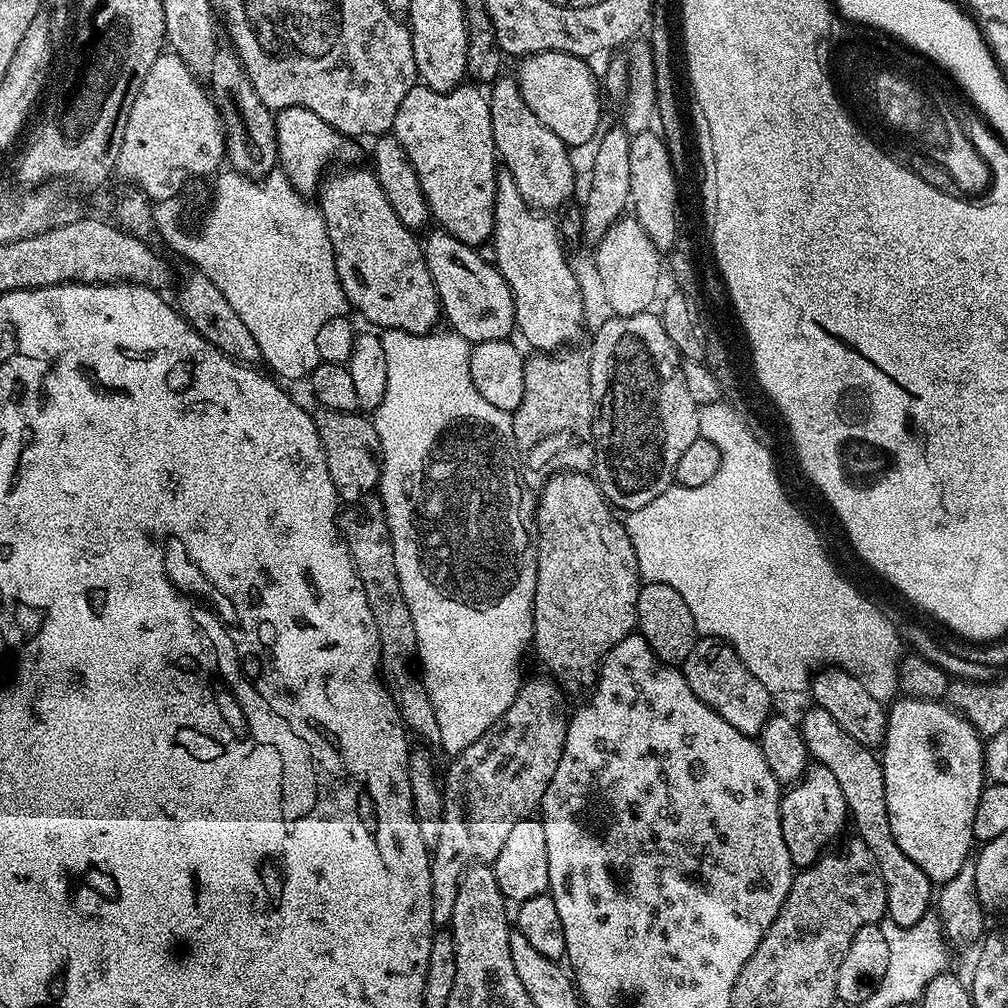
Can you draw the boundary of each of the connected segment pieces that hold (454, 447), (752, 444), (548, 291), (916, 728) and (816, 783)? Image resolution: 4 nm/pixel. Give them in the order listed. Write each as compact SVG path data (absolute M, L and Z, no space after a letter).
M387 329L380 336L382 347L386 350L386 394L376 407L374 423L380 443L380 482L378 495L384 504L384 516L388 520L390 538L394 546L394 566L398 570L398 582L410 606L410 618L414 618L414 634L418 638L416 655L418 668L422 673L425 690L430 694L430 702L436 711L440 727L441 749L450 754L466 750L470 742L482 738L495 725L500 723L502 714L516 700L516 689L522 683L520 677L520 659L524 651L529 651L532 643L532 607L536 589L536 554L530 532L524 529L520 521L520 503L524 492L520 489L520 451L516 448L512 417L507 412L490 406L478 389L474 387L474 378L470 378L470 345L457 332L451 330L433 330L427 336L410 334L402 330Z
M728 402L706 404L700 408L700 436L714 442L714 446L718 446L722 454L722 466L718 474L714 474L714 478L710 478L710 482L705 482L702 486L667 488L662 494L658 494L658 498L654 498L654 502L646 502L646 506L638 506L638 510L627 513L624 520L624 528L630 534L630 542L638 558L641 581L674 586L674 590L678 590L678 594L686 598L686 606L690 606L690 614L694 614L697 633L701 637L717 636L719 640L729 644L738 654L738 658L742 658L750 674L754 674L754 678L758 678L758 682L762 682L762 686L766 686L768 692L773 694L779 694L779 692L807 693L817 669L821 666L831 666L840 668L843 672L849 672L854 678L858 678L858 682L862 682L862 686L866 686L866 691L874 694L874 698L878 698L880 704L887 705L895 701L898 696L896 665L899 664L902 655L901 633L899 636L895 626L846 577L840 576L839 570L832 565L832 560L828 557L828 552L824 549L815 526L796 509L799 508L797 501L785 497L784 483L778 471L777 461L774 459L773 450L755 437L754 433L748 429L747 422Z
M497 171L494 186L494 226L490 241L497 255L495 266L502 278L506 278L512 291L518 332L524 335L525 342L532 350L539 350L544 354L571 345L568 343L579 338L580 327L584 324L584 292L580 289L579 278L572 273L572 268L568 265L561 229L552 219L551 215L538 212L528 205L526 198L522 198L522 193L518 191L514 178L510 178L508 172Z
M900 698L887 709L887 714L888 729L882 745L882 763L890 830L894 834L894 842L902 846L902 854L917 864L932 879L933 885L943 886L962 870L964 864L969 863L973 855L974 810L978 810L978 798L986 783L986 744L966 717L938 700Z
M809 763L803 778L781 795L782 839L797 869L808 868L819 860L822 855L820 847L827 842L828 836L838 835L849 820L848 803L846 798L842 798L842 786L838 786L838 778L834 778L834 774L830 774L830 770L821 764Z

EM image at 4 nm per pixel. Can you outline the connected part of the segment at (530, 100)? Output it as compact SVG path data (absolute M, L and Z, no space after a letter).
M533 52L525 55L519 64L520 69L514 72L514 79L518 82L526 106L530 106L530 110L538 114L538 122L542 122L542 126L554 130L554 134L558 134L558 138L562 138L562 142L569 146L588 142L594 137L595 132L602 126L600 120L602 84L598 76L592 73L592 68L588 65L591 63L585 57L571 56L565 52Z

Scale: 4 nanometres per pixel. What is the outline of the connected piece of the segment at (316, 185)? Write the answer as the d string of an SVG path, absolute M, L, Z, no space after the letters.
M281 108L276 117L276 154L279 171L290 178L292 188L301 194L315 193L321 187L320 175L331 160L348 156L352 152L353 141L344 137L332 124L322 122L314 110L305 108Z

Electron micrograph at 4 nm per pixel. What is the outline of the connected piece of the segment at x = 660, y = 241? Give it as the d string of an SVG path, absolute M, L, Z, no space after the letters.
M659 131L635 133L630 139L630 201L631 215L646 230L650 242L661 250L677 247L676 240L676 176L664 137Z

